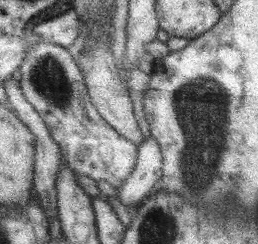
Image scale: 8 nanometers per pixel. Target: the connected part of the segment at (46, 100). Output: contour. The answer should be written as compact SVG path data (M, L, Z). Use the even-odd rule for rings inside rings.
M46 41L32 46L20 68L24 95L42 113L62 148L64 161L78 175L105 180L120 190L138 167L141 145L124 138L102 116L91 98L85 70L76 59L60 44Z

